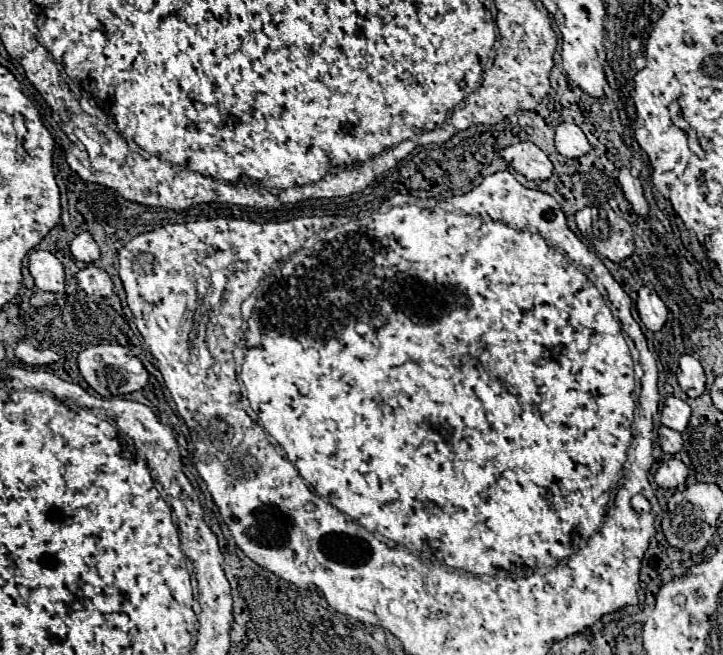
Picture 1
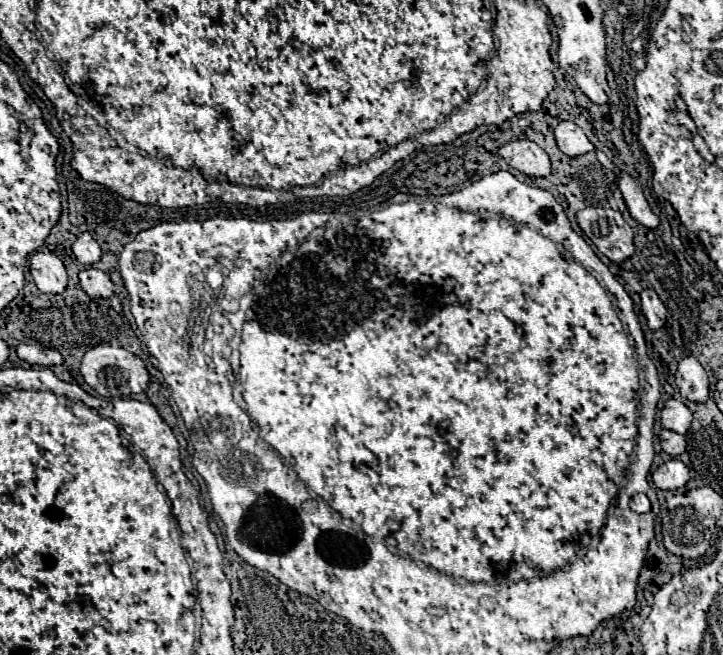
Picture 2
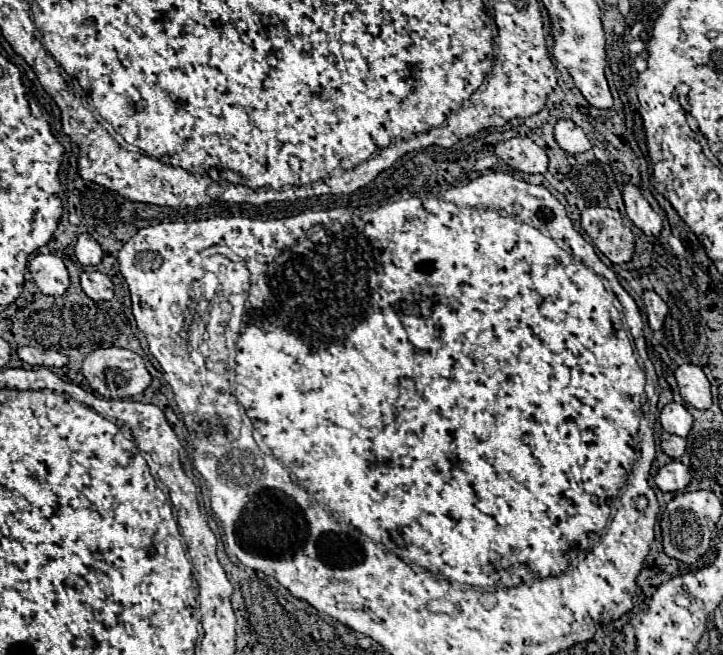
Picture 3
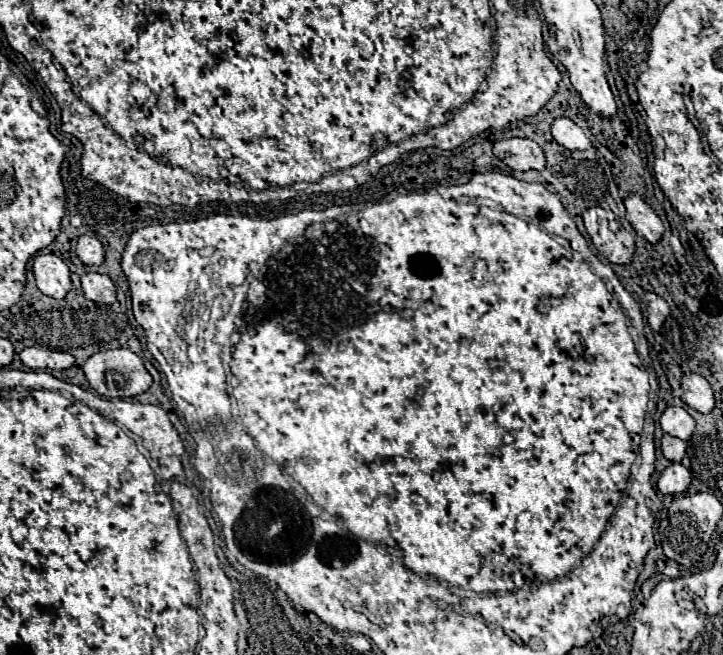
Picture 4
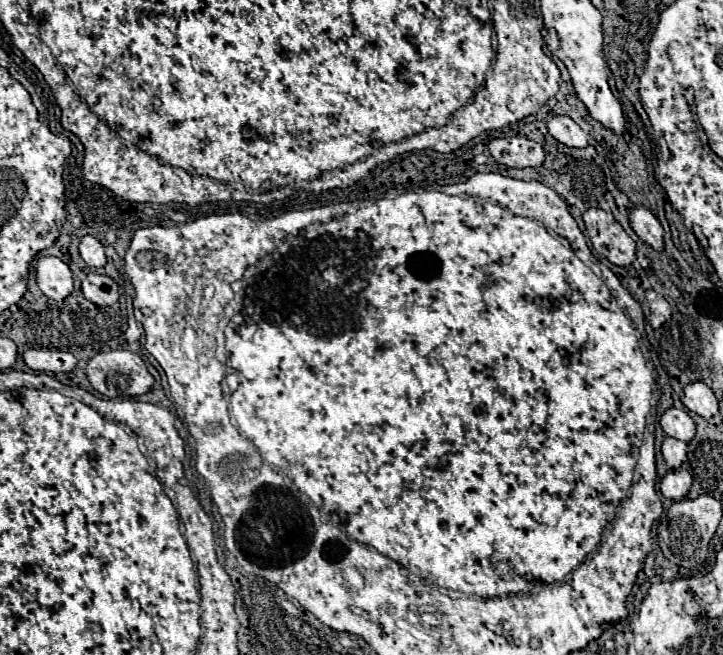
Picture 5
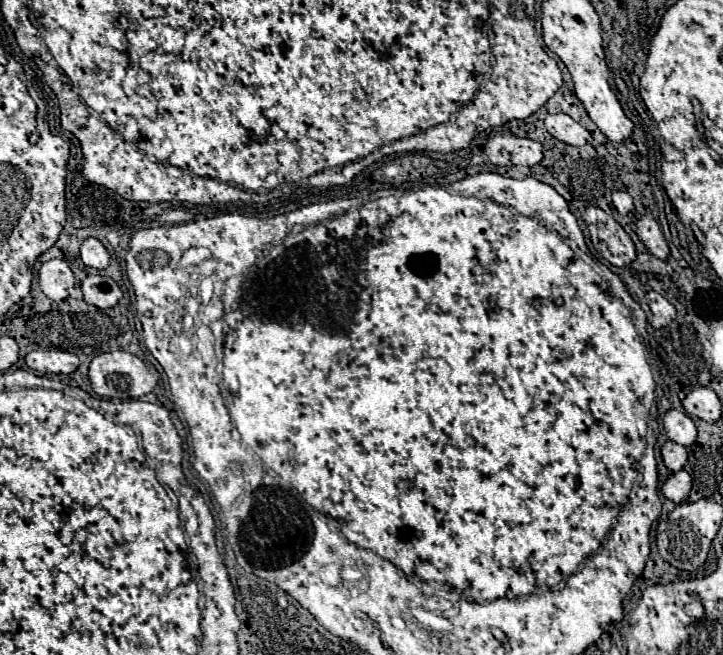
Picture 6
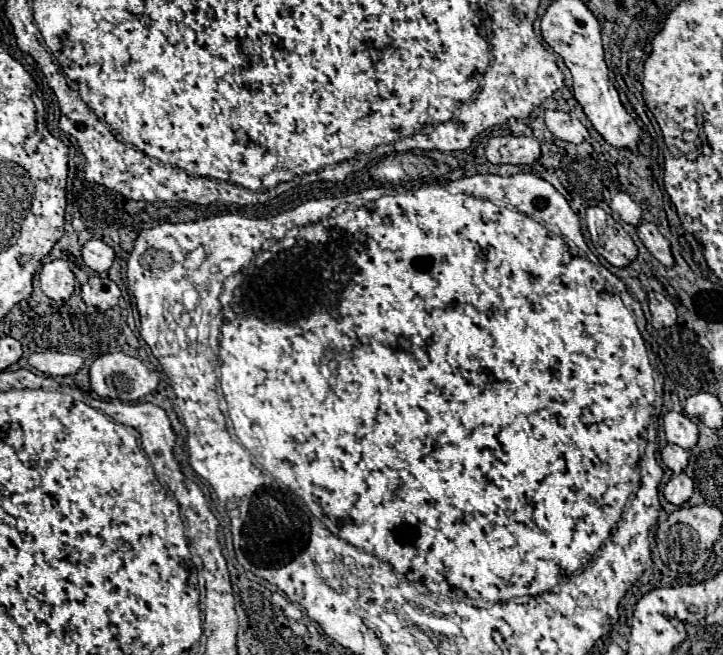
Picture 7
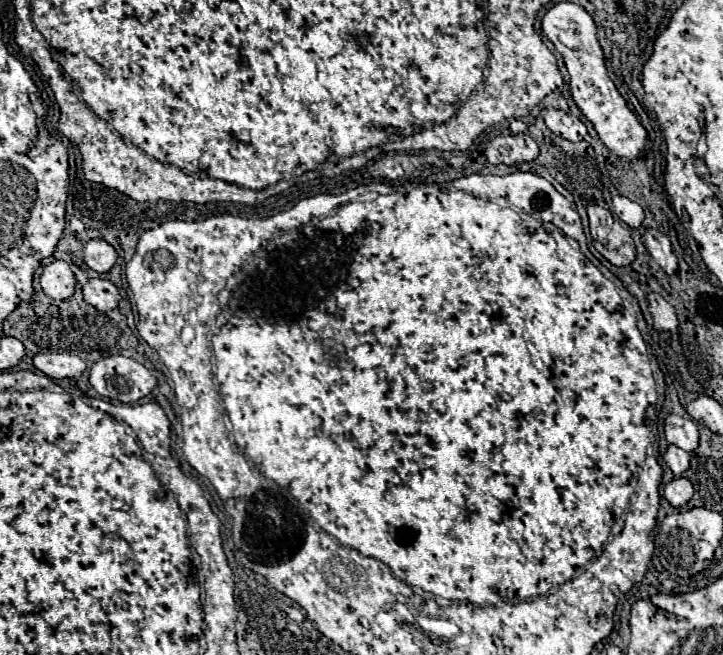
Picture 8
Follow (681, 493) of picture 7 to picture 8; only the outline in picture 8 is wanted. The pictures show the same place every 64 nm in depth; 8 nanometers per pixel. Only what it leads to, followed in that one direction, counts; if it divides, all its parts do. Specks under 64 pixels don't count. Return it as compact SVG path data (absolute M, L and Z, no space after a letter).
M674 478L664 488L664 498L674 508L682 508L692 498L692 494L694 494L694 488L692 488L692 482L688 478Z

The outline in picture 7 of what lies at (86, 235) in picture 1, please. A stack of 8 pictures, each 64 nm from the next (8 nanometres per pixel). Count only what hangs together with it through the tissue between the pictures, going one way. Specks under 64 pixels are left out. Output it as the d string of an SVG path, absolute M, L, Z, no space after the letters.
M88 240L82 246L82 258L84 264L96 272L106 272L112 266L114 260L114 250L110 246L106 246L102 240Z

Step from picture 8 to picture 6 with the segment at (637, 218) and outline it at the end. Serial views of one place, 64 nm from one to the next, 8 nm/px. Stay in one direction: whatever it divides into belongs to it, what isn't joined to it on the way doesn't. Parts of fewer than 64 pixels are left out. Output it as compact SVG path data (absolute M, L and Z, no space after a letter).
M614 191L612 193L612 205L617 212L620 212L620 214L633 215L635 213L633 199L626 191Z

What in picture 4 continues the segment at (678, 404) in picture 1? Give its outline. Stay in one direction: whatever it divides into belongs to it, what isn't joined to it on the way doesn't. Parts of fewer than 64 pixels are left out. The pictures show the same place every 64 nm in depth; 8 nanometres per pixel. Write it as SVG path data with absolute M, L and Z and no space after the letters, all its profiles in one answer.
M668 406L660 416L660 426L666 434L688 440L694 432L694 418L680 406Z

